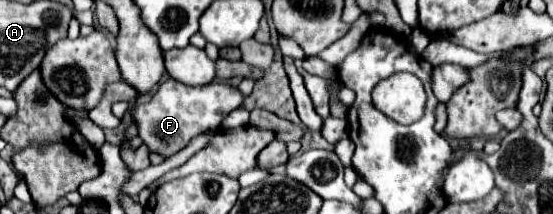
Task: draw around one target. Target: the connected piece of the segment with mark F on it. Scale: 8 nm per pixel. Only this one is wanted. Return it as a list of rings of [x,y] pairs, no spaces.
[[[169,78],[159,86],[159,90],[147,104],[141,104],[135,110],[139,136],[151,152],[159,152],[163,158],[169,158],[175,152],[183,150],[191,142],[191,138],[209,128],[217,128],[231,110],[243,104],[243,100],[245,96],[239,92],[239,88],[231,86],[229,82],[211,82],[195,88],[183,86],[181,82]]]

